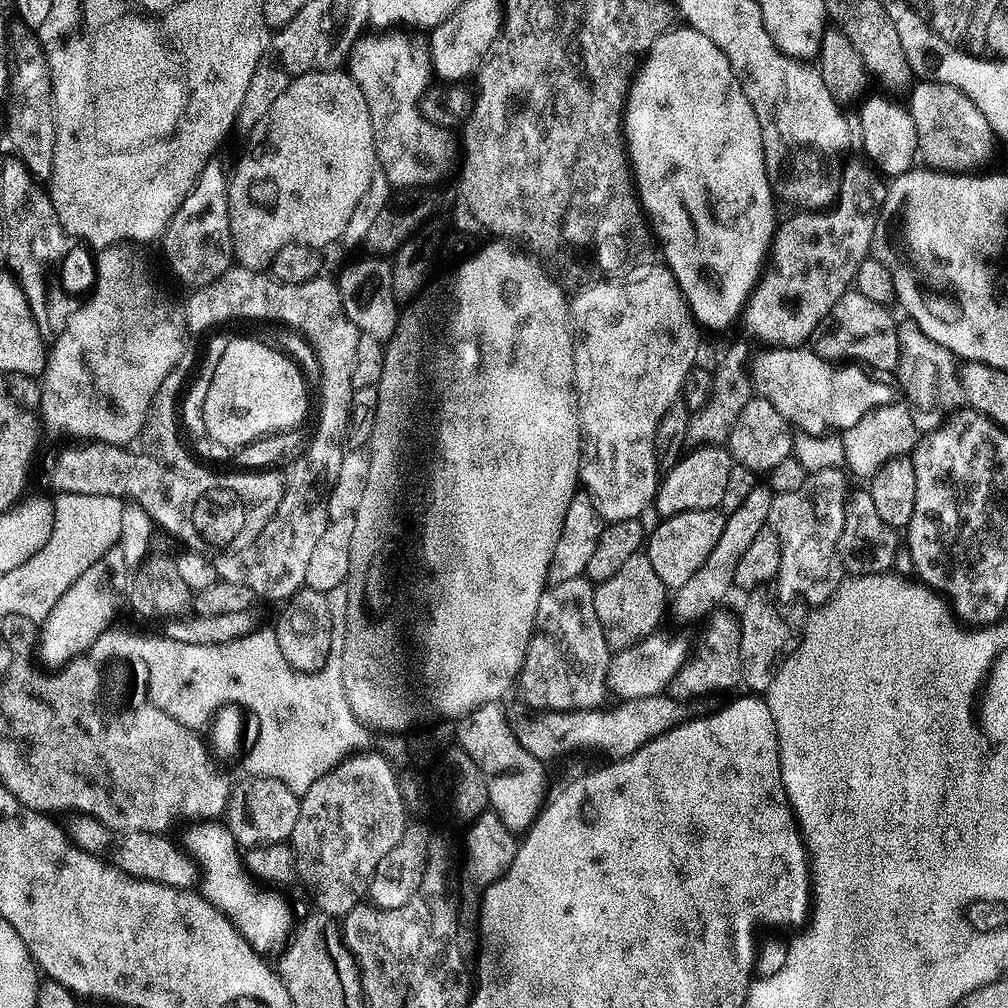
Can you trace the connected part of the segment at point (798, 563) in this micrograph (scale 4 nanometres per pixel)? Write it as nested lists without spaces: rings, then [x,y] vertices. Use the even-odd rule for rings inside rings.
[[[840,468],[809,472],[798,490],[773,495],[767,527],[773,528],[782,542],[782,566],[774,581],[781,597],[799,598],[805,605],[819,606],[836,593],[845,579],[846,569],[837,549],[843,530],[844,503],[850,491],[843,475]]]

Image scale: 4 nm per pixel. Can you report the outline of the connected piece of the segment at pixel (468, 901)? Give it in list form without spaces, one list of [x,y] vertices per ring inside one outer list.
[[[489,810],[483,813],[479,819],[471,821],[468,837],[464,844],[468,847],[468,853],[462,856],[462,883],[460,895],[462,907],[460,909],[460,942],[461,945],[475,945],[478,940],[478,913],[480,901],[489,887],[496,880],[502,878],[510,870],[516,858],[518,847],[517,833],[512,832],[500,821],[497,813]]]

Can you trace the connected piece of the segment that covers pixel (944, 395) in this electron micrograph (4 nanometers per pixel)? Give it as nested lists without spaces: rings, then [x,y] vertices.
[[[907,318],[899,321],[898,342],[900,365],[895,370],[895,379],[900,379],[900,388],[905,396],[903,399],[910,410],[910,418],[914,418],[917,433],[932,432],[959,409],[964,400],[957,357],[946,350],[946,346],[938,346],[934,338],[927,336],[913,320]]]

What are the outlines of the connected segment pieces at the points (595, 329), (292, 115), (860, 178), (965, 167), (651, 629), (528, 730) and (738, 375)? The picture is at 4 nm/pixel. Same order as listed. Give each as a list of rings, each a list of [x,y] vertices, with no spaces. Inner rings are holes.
[[[657,262],[653,268],[646,268],[628,274],[632,276],[609,279],[612,280],[609,284],[592,284],[576,297],[573,295],[568,305],[568,319],[572,321],[576,398],[580,402],[580,478],[608,522],[635,520],[643,517],[647,508],[649,511],[653,507],[658,489],[656,431],[666,410],[681,399],[683,382],[691,374],[691,368],[698,364],[696,355],[700,352],[701,329],[679,281],[663,263]]]
[[[342,70],[307,72],[294,78],[294,82],[290,82],[290,86],[286,86],[286,90],[282,90],[282,94],[274,98],[274,102],[270,102],[270,108],[259,116],[251,127],[252,129],[248,132],[248,141],[244,144],[244,153],[237,158],[236,165],[232,168],[232,177],[228,180],[228,188],[226,187],[226,199],[228,201],[228,232],[232,236],[232,254],[235,263],[241,268],[258,272],[271,265],[274,254],[278,254],[282,246],[305,244],[311,248],[324,250],[327,249],[327,244],[334,242],[336,244],[341,239],[345,228],[351,223],[352,214],[357,213],[360,200],[372,181],[375,152],[372,149],[372,127],[361,91],[358,90],[352,77]]]
[[[849,159],[844,166],[840,180],[840,194],[829,210],[800,210],[789,220],[781,219],[772,235],[770,255],[766,267],[761,271],[752,295],[748,297],[742,313],[742,325],[753,341],[761,340],[764,346],[778,348],[799,348],[811,341],[816,327],[834,310],[834,302],[849,291],[855,281],[858,266],[867,259],[872,241],[876,238],[876,228],[884,208],[887,190],[885,179],[863,159]]]
[[[917,81],[908,98],[908,109],[918,133],[919,159],[932,171],[964,174],[982,167],[994,154],[996,135],[986,116],[957,87]]]
[[[646,554],[629,558],[614,578],[606,578],[606,582],[595,585],[595,590],[594,606],[598,610],[598,618],[604,626],[609,645],[616,650],[628,648],[653,635],[670,604],[670,589],[658,576]]]
[[[671,694],[620,700],[613,708],[570,710],[569,712],[549,712],[536,710],[529,720],[518,724],[522,746],[530,750],[539,760],[551,761],[552,752],[556,756],[572,756],[575,752],[601,752],[609,761],[624,760],[633,756],[646,742],[666,734],[672,728],[689,719],[690,712],[684,709],[683,699]]]
[[[744,340],[734,341],[725,350],[717,366],[713,367],[711,390],[707,401],[699,409],[691,411],[685,443],[687,447],[704,447],[705,444],[721,445],[727,443],[730,430],[733,429],[734,422],[741,414],[742,407],[752,399],[754,389],[748,371],[750,360],[750,355],[748,356],[749,341]]]

